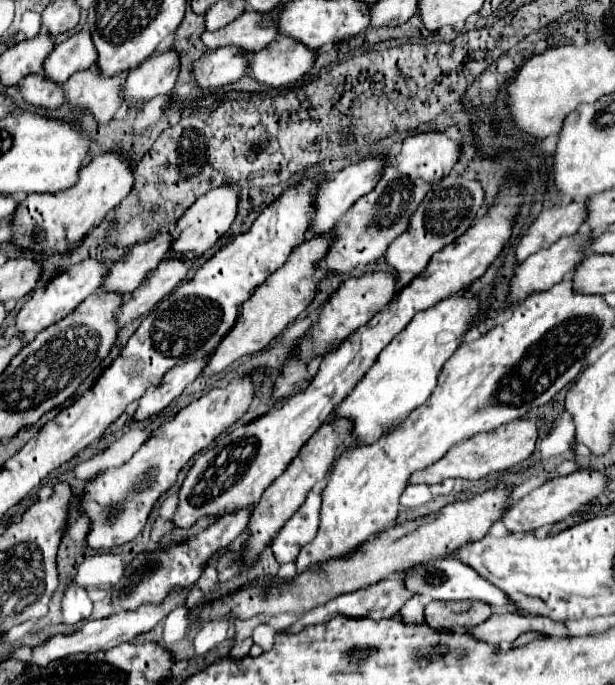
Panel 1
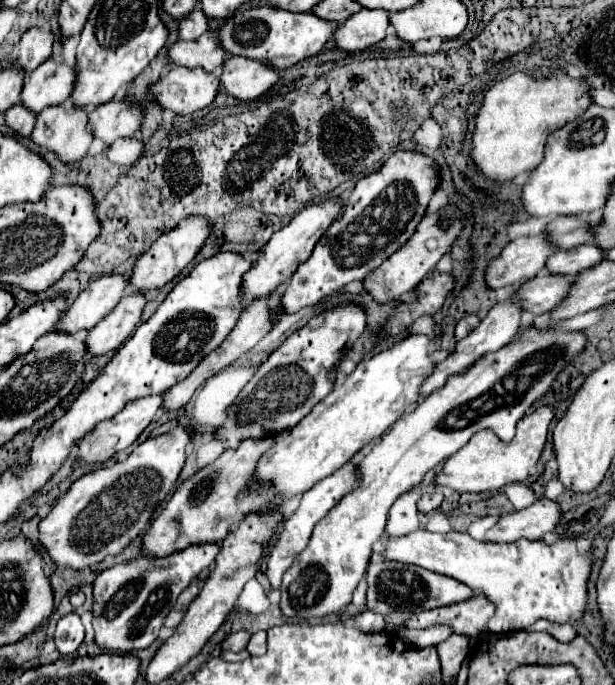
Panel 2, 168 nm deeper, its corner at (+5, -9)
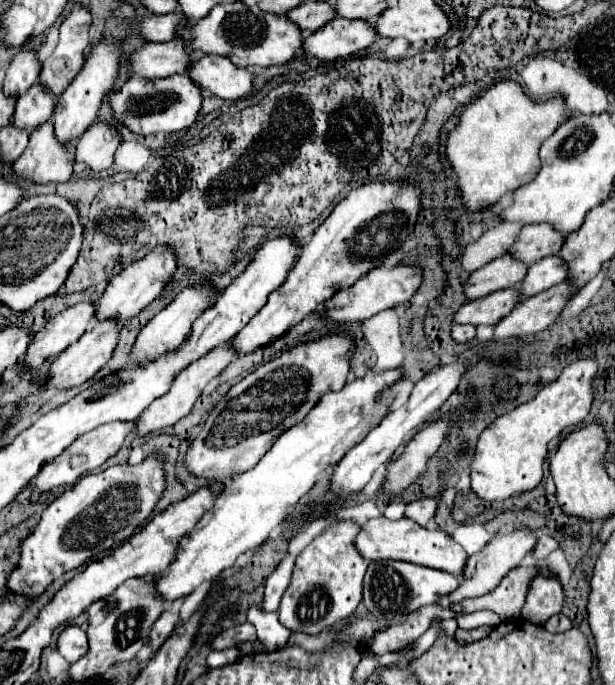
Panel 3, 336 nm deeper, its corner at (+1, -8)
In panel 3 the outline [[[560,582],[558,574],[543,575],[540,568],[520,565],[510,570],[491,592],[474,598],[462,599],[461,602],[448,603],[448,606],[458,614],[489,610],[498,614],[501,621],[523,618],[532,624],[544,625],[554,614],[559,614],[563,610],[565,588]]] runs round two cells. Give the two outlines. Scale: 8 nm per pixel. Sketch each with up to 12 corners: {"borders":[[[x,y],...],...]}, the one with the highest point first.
{"borders":[[[537,567],[510,570],[491,592],[448,603],[458,614],[521,618]],[[558,574],[531,578],[520,617],[544,625],[561,613]]]}

